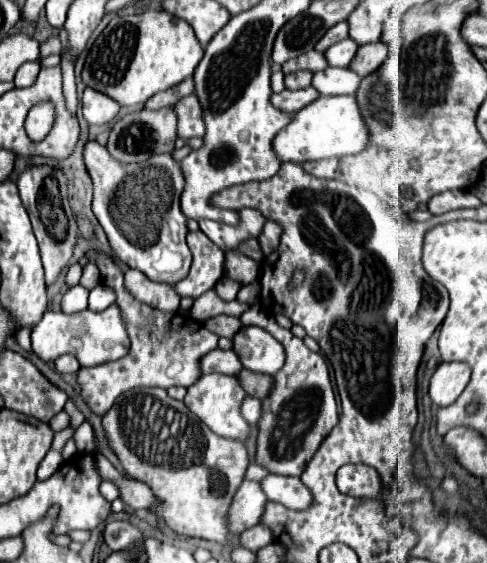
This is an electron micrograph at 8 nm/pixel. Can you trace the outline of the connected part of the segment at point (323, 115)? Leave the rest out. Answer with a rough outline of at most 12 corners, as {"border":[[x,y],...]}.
{"border":[[318,96],[272,140],[282,162],[358,154],[354,96]]}

